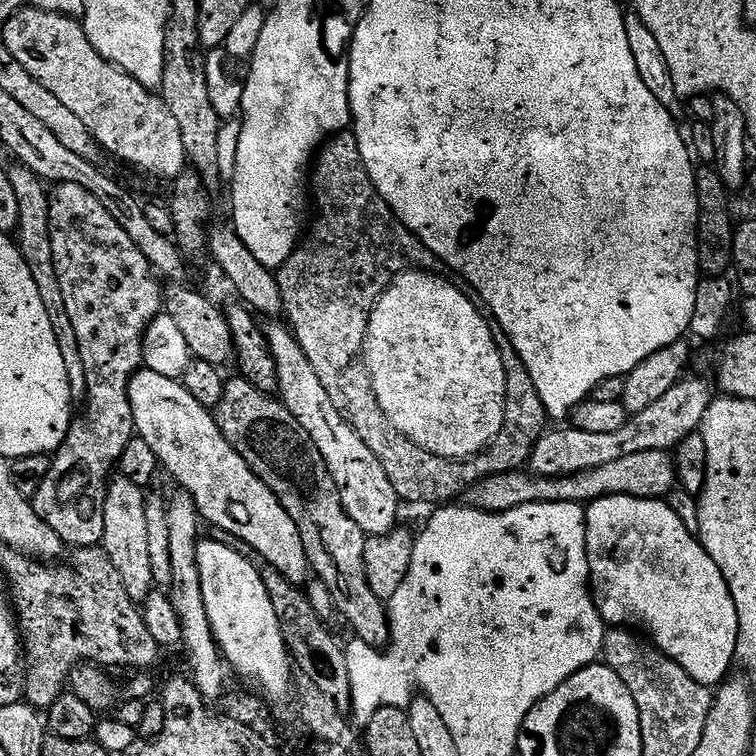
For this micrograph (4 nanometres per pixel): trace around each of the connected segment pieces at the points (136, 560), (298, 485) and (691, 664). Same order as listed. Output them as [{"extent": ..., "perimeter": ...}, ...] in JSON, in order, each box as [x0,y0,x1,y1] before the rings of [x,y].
[{"extent":[100,474,155,604],"perimeter":[[[118,474],[109,481],[106,502],[103,503],[105,525],[100,543],[104,552],[114,562],[118,574],[122,575],[127,594],[137,604],[145,603],[144,600],[155,589],[148,545],[148,521],[146,519],[148,498],[144,495],[146,495],[145,489],[134,485],[134,482],[125,476]]]},{"extent":[214,379,392,650],"perimeter":[[[235,379],[225,383],[222,402],[214,409],[226,442],[270,486],[294,526],[298,526],[311,571],[332,595],[339,618],[352,627],[351,635],[384,650],[392,639],[392,631],[385,601],[376,597],[370,582],[366,582],[366,537],[358,522],[346,514],[334,478],[322,454],[318,454],[318,446],[314,446],[298,418],[275,395],[258,390],[249,380]]]},{"extent":[584,496,738,689],"perimeter":[[[604,496],[594,500],[587,505],[584,517],[592,600],[605,625],[649,632],[651,643],[678,662],[694,682],[710,689],[725,683],[736,660],[738,610],[730,586],[722,578],[722,570],[718,570],[714,558],[706,554],[694,533],[683,525],[667,502],[639,500],[633,496]]]}]

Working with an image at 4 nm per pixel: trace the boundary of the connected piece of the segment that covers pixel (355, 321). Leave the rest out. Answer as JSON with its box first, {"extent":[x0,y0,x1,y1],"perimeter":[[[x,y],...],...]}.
{"extent":[276,130,550,506],"perimeter":[[[345,130],[331,137],[330,143],[315,157],[314,171],[310,176],[311,183],[316,183],[316,208],[320,217],[312,228],[312,240],[301,239],[291,258],[276,272],[276,281],[280,287],[280,297],[284,303],[283,313],[297,342],[311,360],[315,373],[321,379],[330,402],[339,412],[362,442],[373,451],[378,458],[386,476],[396,487],[401,501],[412,504],[432,504],[431,506],[448,506],[459,501],[468,489],[480,483],[481,479],[494,477],[503,472],[521,471],[531,461],[534,446],[544,436],[550,424],[546,406],[542,406],[542,398],[538,398],[538,390],[534,386],[534,378],[530,378],[530,370],[522,362],[518,350],[505,343],[501,347],[502,366],[506,370],[506,414],[504,429],[488,449],[484,449],[477,457],[466,460],[446,460],[422,450],[386,417],[377,402],[372,383],[368,379],[368,368],[362,360],[352,362],[352,358],[361,357],[364,350],[364,337],[368,334],[370,311],[368,304],[376,300],[376,292],[387,284],[390,268],[397,262],[405,264],[409,269],[432,270],[438,261],[426,245],[404,225],[392,212],[391,206],[378,194],[373,186],[370,174],[362,162],[362,154],[356,145],[356,133]]]}

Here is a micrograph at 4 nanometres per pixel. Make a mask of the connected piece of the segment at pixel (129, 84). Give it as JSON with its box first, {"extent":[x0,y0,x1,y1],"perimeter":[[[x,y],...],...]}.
{"extent":[2,6,189,182],"perimeter":[[[25,6],[3,24],[2,38],[20,65],[26,66],[26,70],[30,70],[30,74],[34,74],[34,78],[38,78],[38,82],[42,82],[42,86],[46,86],[50,94],[56,95],[77,118],[82,118],[86,130],[90,130],[103,151],[105,148],[110,155],[167,182],[176,181],[189,167],[186,146],[182,146],[182,130],[178,130],[178,121],[163,95],[142,86],[142,82],[102,58],[102,54],[94,50],[83,23],[77,17]]]}

